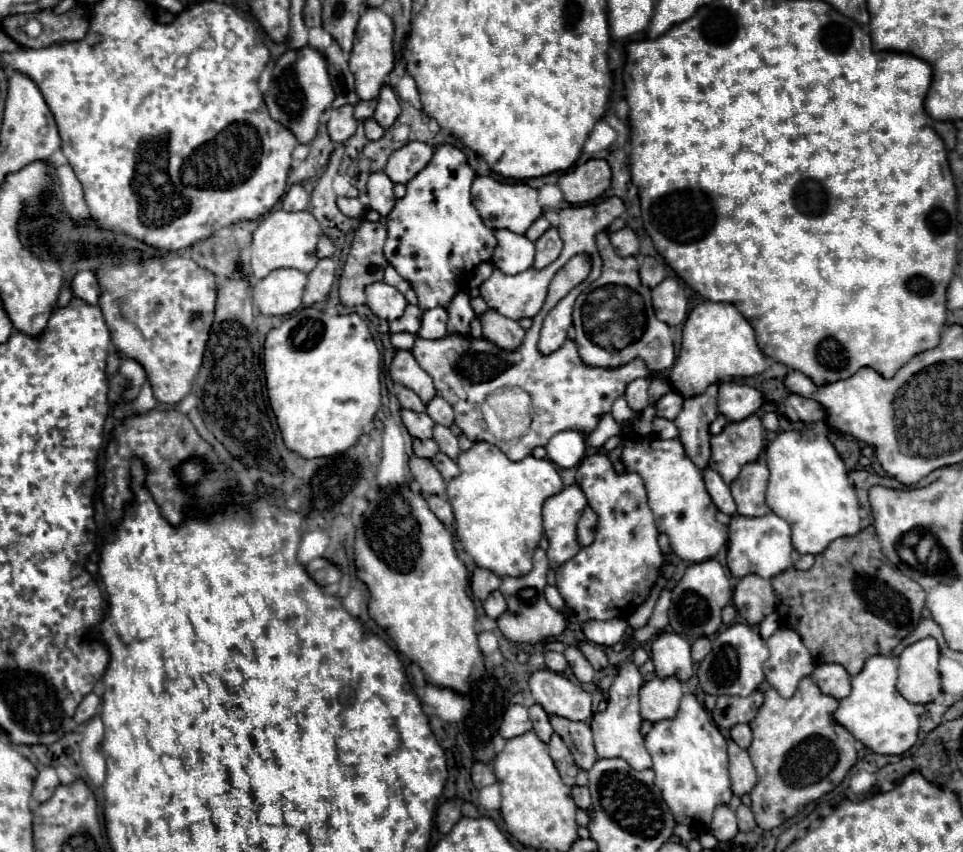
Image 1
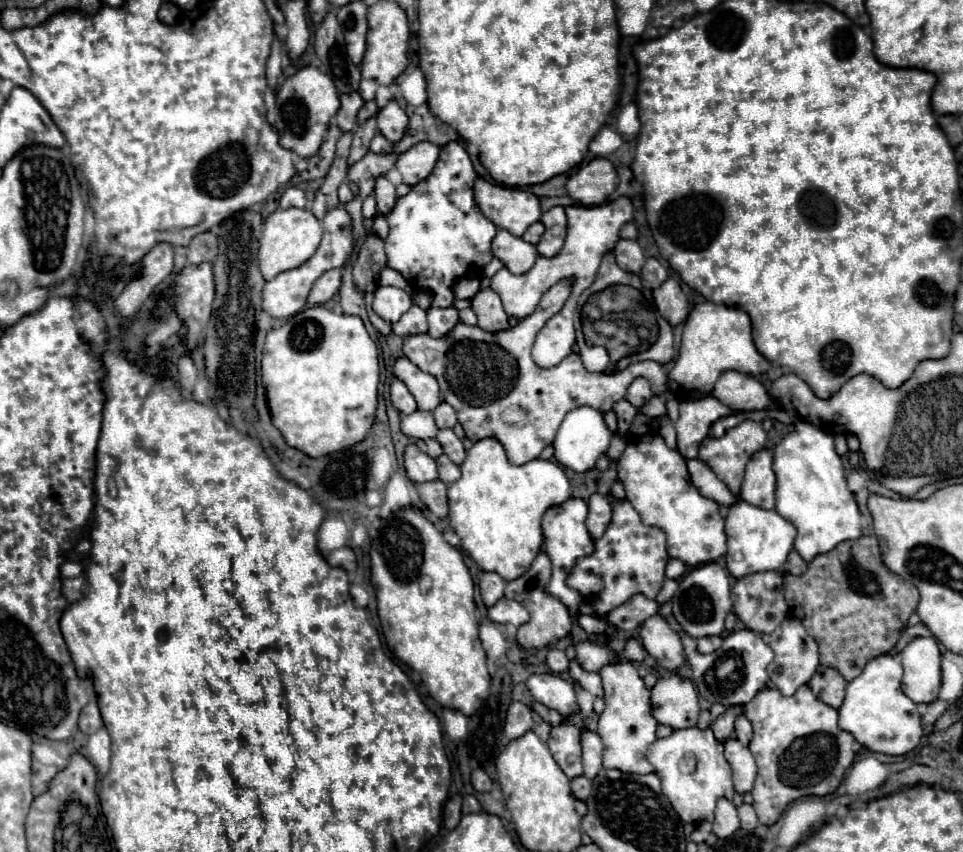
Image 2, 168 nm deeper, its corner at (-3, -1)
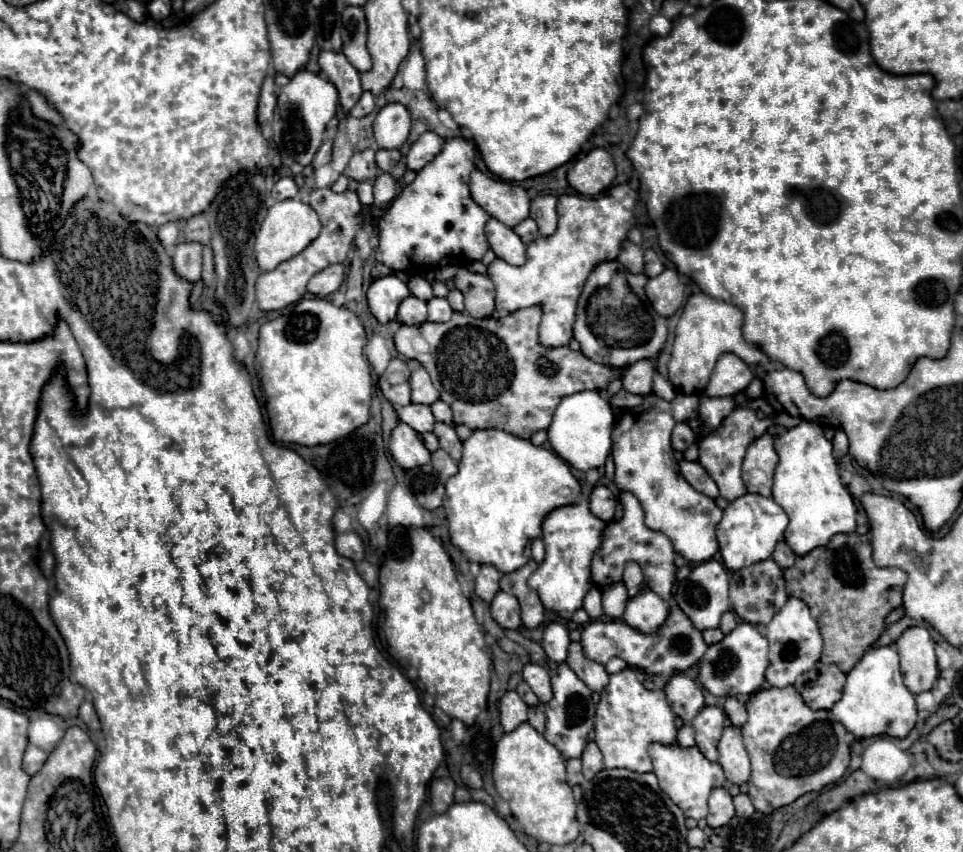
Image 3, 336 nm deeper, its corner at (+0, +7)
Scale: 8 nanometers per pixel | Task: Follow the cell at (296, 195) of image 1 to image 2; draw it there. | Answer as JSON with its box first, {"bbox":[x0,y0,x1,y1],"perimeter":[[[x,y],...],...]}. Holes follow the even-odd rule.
{"bbox":[279,186,307,210],"perimeter":[[[289,186],[285,192],[283,192],[283,196],[281,196],[281,200],[279,200],[279,206],[285,210],[285,208],[305,208],[305,202],[307,202],[307,198],[305,198],[305,192],[301,190],[301,188],[297,188],[297,186]]]}

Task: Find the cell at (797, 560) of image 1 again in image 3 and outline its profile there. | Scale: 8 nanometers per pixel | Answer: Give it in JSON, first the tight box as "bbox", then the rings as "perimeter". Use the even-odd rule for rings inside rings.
{"bbox":[772,540,796,570],"perimeter":[[[780,540],[780,542],[776,544],[776,550],[774,550],[774,554],[772,554],[772,560],[776,560],[776,564],[784,570],[784,568],[790,568],[790,566],[794,564],[796,556],[794,556],[794,552],[788,548],[788,544],[786,544],[784,540]]]}

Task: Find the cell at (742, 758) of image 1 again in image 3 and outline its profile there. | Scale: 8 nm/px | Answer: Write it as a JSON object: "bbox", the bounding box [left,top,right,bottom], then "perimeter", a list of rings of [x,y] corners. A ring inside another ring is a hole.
{"bbox":[718,726,750,784],"perimeter":[[[728,726],[718,744],[718,762],[730,784],[744,784],[750,778],[750,758],[742,742],[740,728]]]}

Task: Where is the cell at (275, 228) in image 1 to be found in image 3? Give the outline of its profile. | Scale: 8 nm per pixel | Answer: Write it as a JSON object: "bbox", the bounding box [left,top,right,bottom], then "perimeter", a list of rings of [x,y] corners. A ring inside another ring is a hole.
{"bbox":[254,198,320,270],"perimeter":[[[298,198],[276,202],[268,208],[268,214],[260,226],[260,232],[256,234],[254,244],[254,256],[260,266],[260,270],[274,270],[280,262],[290,260],[292,256],[300,254],[316,236],[320,234],[320,220],[318,214]]]}

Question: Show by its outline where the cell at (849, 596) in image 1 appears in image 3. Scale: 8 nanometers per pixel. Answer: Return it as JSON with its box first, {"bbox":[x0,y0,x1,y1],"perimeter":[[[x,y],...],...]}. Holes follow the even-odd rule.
{"bbox":[784,534,906,672],"perimeter":[[[836,534],[828,546],[798,556],[794,566],[784,570],[784,580],[786,592],[800,596],[812,608],[824,640],[820,660],[836,664],[842,672],[850,672],[866,648],[882,634],[884,618],[902,604],[906,574],[900,568],[878,568],[872,562],[868,534]]]}

